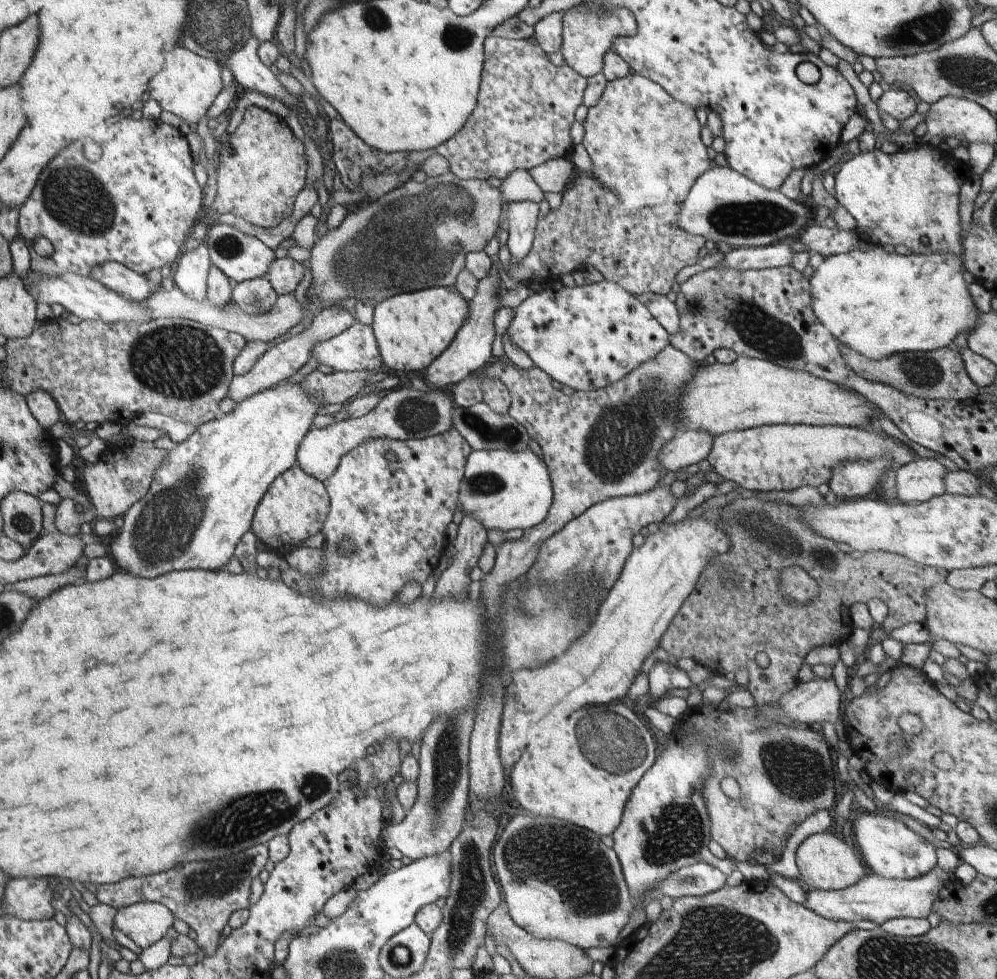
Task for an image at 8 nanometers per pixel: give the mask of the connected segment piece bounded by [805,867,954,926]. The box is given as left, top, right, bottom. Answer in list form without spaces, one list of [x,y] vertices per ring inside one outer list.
[[[936,867],[923,877],[910,880],[887,879],[876,873],[866,873],[852,886],[837,891],[822,889],[805,889],[805,907],[821,917],[835,921],[858,922],[858,920],[873,920],[880,926],[886,919],[910,917],[926,919],[933,912],[932,905],[937,892],[946,879],[954,878],[952,873],[945,873]]]

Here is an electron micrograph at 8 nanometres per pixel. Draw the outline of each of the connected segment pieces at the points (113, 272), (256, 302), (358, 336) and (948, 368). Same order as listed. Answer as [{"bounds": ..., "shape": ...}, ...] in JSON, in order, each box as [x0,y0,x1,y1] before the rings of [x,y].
[{"bounds":[90,261,159,301],"shape":[[[106,261],[94,267],[90,277],[131,301],[141,301],[159,287],[149,286],[145,275],[116,261]]]},{"bounds":[231,276,279,315],"shape":[[[266,276],[234,282],[231,298],[232,303],[249,315],[267,313],[279,302],[279,296]]]},{"bounds":[311,320,384,371],"shape":[[[359,320],[344,332],[317,342],[311,356],[319,364],[326,364],[335,371],[371,371],[384,369],[381,349],[373,327]]]},{"bounds":[839,345,979,401],"shape":[[[842,345],[839,349],[846,364],[856,374],[874,382],[881,382],[907,395],[928,399],[952,399],[966,401],[979,394],[979,386],[974,384],[965,369],[963,358],[958,351],[944,347],[930,352],[914,351],[896,353],[879,361],[866,358],[863,354]]]}]

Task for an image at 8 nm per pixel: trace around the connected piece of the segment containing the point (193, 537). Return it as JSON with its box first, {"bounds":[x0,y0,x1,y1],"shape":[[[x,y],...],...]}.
{"bounds":[107,382,324,578],"shape":[[[284,382],[276,385],[274,389],[268,389],[261,393],[256,393],[251,397],[245,398],[242,402],[236,404],[233,412],[220,416],[218,419],[208,421],[198,428],[191,436],[176,448],[167,452],[167,458],[161,463],[161,466],[155,470],[153,481],[146,496],[141,501],[134,503],[122,516],[123,526],[120,533],[112,544],[107,548],[110,556],[114,558],[114,562],[127,570],[130,574],[144,578],[154,578],[172,571],[187,571],[190,569],[202,569],[205,571],[217,571],[224,568],[224,564],[232,558],[236,545],[242,540],[242,536],[252,529],[253,517],[256,514],[257,506],[263,500],[265,494],[269,490],[269,486],[282,473],[297,464],[297,449],[300,448],[301,441],[304,440],[305,434],[309,432],[312,420],[317,415],[316,411],[324,406],[324,400],[318,395],[310,395],[301,383],[284,384]]]}

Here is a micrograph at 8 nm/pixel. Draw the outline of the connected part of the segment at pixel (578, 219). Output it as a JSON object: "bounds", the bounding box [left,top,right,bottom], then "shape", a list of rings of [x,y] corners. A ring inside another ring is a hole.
{"bounds":[507,176,707,296],"shape":[[[580,176],[572,186],[563,190],[560,206],[551,209],[538,221],[533,248],[525,260],[519,261],[514,255],[511,256],[507,273],[517,285],[520,283],[529,285],[535,279],[553,283],[559,280],[562,274],[592,266],[603,274],[606,281],[618,283],[632,296],[648,292],[666,295],[672,290],[676,274],[684,266],[698,262],[698,252],[707,241],[703,236],[691,235],[679,225],[679,214],[683,204],[684,202],[664,202],[664,194],[662,202],[652,202],[652,198],[628,202],[607,189],[596,177]]]}

